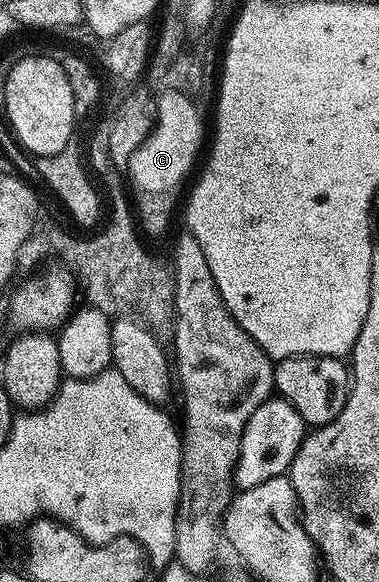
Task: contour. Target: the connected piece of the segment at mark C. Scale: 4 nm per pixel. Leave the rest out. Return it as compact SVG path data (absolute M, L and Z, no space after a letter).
M165 89L155 100L155 111L155 126L150 136L135 150L127 169L135 216L145 236L159 236L168 228L183 180L192 168L203 142L201 116L194 102L183 91Z

